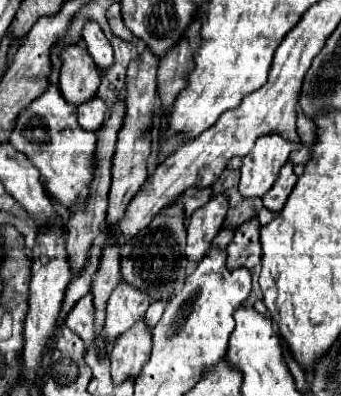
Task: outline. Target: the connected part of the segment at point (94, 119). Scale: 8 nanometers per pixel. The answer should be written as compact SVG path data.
M94 97L94 99L78 105L78 123L86 131L98 131L106 113L108 113L106 103L100 97Z

